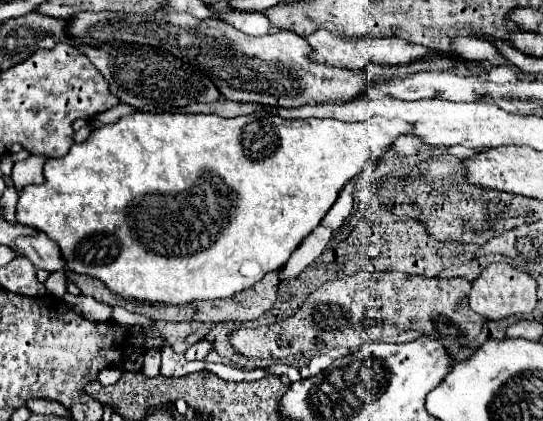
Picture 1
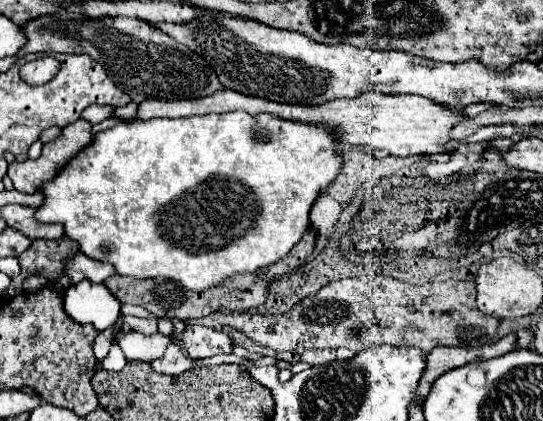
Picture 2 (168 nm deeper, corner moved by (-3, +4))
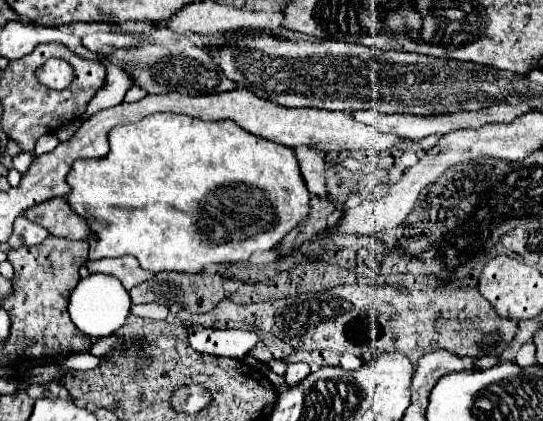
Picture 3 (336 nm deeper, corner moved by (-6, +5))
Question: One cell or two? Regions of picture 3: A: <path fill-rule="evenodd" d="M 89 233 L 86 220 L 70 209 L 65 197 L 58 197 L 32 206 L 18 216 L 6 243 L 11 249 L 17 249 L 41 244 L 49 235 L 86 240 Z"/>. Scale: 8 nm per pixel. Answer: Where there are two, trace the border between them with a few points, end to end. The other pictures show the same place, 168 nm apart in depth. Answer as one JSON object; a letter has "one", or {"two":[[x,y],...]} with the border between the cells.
{"A":{"two":[[22,214],[31,221],[39,223],[49,234]]}}

